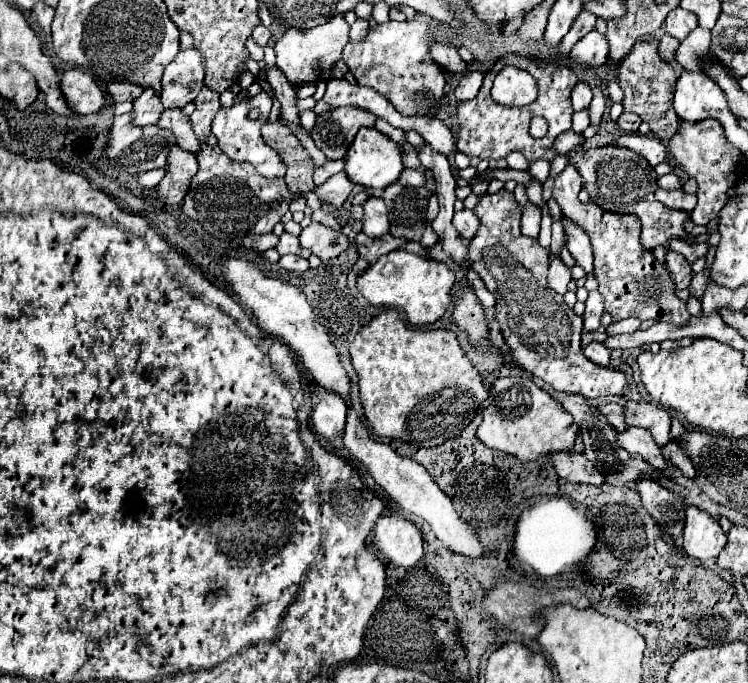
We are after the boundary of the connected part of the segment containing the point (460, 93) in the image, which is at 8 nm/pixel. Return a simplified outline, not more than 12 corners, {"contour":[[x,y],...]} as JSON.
{"contour":[[465,72],[455,88],[457,100],[475,98],[483,74]]}

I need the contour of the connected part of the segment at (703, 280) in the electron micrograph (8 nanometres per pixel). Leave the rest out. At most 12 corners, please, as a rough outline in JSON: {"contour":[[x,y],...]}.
{"contour":[[709,268],[693,276],[689,298],[699,298],[709,282]]}

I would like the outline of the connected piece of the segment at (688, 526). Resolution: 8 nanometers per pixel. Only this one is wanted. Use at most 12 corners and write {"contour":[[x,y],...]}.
{"contour":[[685,510],[683,550],[711,562],[727,536],[713,516]]}

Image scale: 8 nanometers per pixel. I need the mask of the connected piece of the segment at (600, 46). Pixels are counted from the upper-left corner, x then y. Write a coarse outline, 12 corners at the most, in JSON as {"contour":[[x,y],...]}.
{"contour":[[593,30],[573,46],[569,60],[599,68],[609,44]]}

